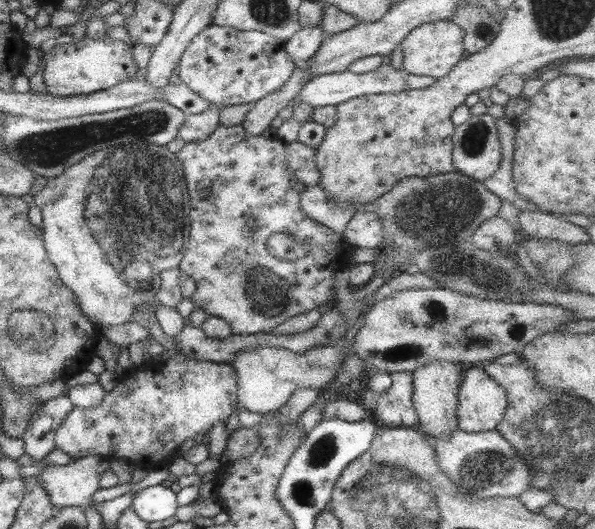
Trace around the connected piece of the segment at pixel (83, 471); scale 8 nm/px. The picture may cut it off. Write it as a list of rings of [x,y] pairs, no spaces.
[[[88,456],[66,465],[46,466],[37,477],[57,511],[78,507],[85,513],[92,506],[92,495],[101,488],[100,478],[108,467],[108,458]]]

